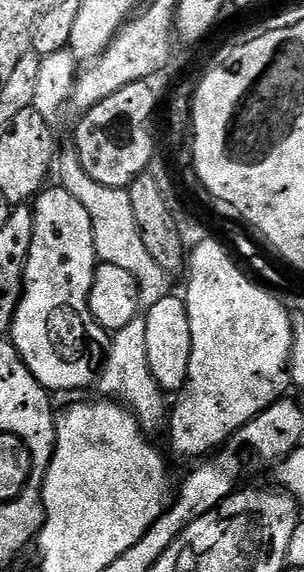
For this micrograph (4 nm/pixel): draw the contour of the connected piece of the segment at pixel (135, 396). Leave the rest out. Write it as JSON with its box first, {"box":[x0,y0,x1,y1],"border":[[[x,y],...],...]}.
{"box":[97,317,168,433],"border":[[[137,317],[126,327],[120,328],[111,336],[105,354],[104,367],[97,380],[101,396],[124,404],[136,417],[141,429],[146,433],[160,432],[165,428],[168,418],[168,403],[162,389],[150,374],[149,360],[146,354],[146,323],[144,318]]]}

